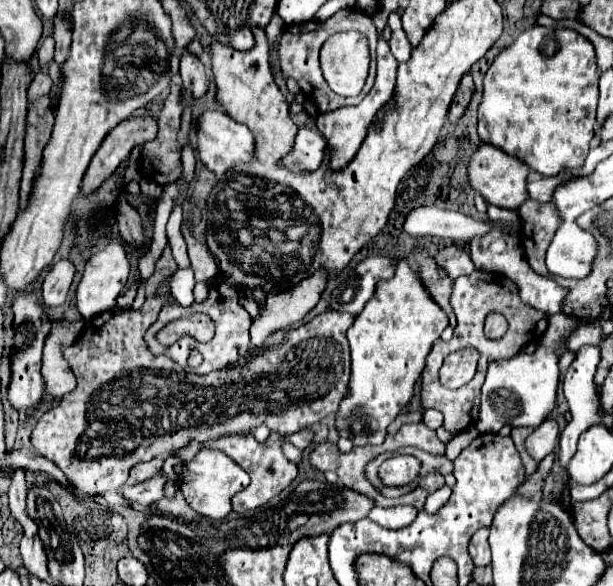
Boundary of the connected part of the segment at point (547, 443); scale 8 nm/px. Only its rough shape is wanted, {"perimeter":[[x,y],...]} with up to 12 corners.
{"perimeter":[[547,419],[525,439],[535,461],[557,447],[557,423]]}

